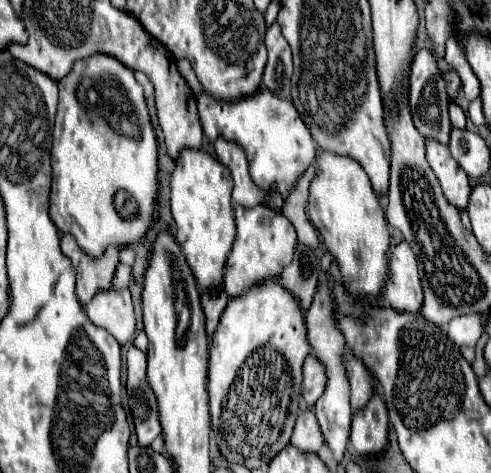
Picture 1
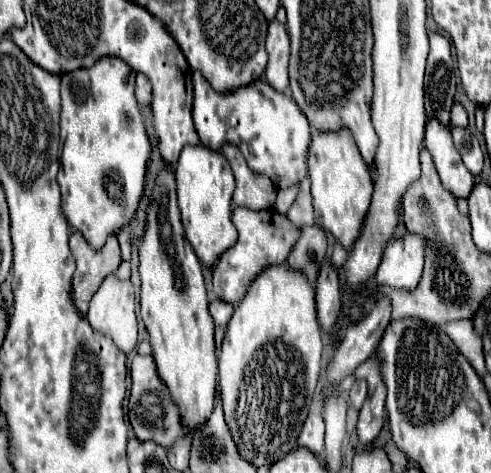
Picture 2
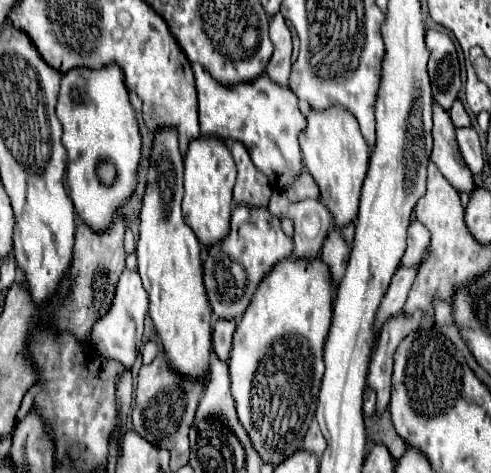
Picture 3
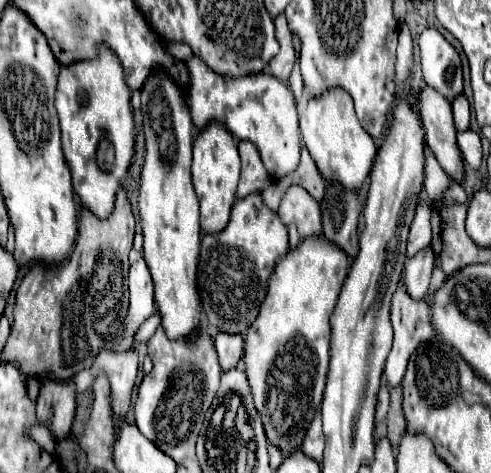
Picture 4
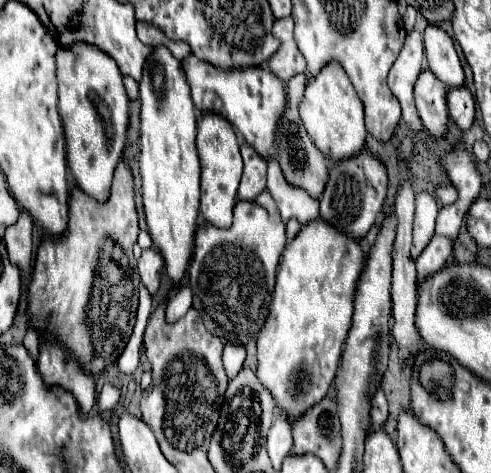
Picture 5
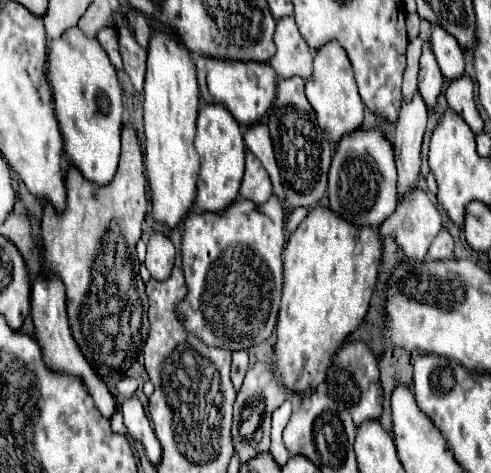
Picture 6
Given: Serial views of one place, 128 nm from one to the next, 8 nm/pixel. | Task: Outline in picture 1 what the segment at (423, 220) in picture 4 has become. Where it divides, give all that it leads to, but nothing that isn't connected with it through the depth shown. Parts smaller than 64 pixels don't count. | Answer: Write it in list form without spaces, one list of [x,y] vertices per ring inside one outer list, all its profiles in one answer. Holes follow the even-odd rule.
[[[400,242],[390,254],[392,278],[384,290],[384,302],[396,312],[418,314],[424,302],[416,258],[408,242]]]

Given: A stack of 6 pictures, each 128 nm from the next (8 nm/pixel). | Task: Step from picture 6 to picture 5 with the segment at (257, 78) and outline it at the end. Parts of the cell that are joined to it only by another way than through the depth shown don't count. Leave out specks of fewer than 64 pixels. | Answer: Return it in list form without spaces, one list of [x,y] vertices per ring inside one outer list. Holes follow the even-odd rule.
[[[194,54],[182,60],[186,80],[190,84],[190,96],[196,112],[216,112],[226,118],[244,140],[256,148],[256,152],[268,160],[278,160],[276,132],[282,112],[286,108],[286,84],[272,76],[266,68],[242,68],[242,70],[222,70],[212,64],[204,64]]]

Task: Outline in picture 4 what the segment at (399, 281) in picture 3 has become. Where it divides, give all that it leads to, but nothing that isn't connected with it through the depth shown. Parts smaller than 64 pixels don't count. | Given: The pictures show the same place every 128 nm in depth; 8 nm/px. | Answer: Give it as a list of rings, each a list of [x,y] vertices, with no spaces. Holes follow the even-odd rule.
[[[426,248],[426,250],[418,252],[414,258],[406,260],[402,278],[404,278],[408,296],[412,296],[414,300],[424,298],[432,270],[434,270],[434,254],[430,248]]]

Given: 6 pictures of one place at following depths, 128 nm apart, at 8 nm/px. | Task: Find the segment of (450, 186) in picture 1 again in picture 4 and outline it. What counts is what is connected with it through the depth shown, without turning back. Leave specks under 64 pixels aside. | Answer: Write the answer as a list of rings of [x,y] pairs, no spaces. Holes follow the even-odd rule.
[[[422,86],[422,92],[418,96],[420,108],[422,108],[422,120],[426,126],[426,144],[436,156],[438,164],[444,168],[444,172],[454,180],[464,180],[464,162],[462,154],[456,144],[456,128],[452,120],[452,108],[450,102],[440,96],[440,92],[432,92],[432,88]]]

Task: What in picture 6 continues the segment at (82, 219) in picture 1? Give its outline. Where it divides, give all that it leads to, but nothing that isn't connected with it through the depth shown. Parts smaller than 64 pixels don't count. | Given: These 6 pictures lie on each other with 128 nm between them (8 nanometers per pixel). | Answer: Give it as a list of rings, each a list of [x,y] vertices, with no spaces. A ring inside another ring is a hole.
[[[70,28],[48,46],[48,80],[54,90],[54,110],[64,138],[64,152],[82,176],[98,186],[112,182],[122,132],[122,88],[116,68],[96,38],[88,38],[80,28]]]

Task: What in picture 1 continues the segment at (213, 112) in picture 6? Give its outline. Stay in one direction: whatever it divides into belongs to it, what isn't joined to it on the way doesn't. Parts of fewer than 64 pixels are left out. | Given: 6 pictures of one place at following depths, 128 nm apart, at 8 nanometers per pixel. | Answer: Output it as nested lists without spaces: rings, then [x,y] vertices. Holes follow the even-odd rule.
[[[184,150],[172,174],[172,216],[176,220],[176,242],[196,278],[198,288],[216,288],[222,282],[224,262],[230,254],[236,226],[230,202],[232,176],[218,160],[202,150]]]

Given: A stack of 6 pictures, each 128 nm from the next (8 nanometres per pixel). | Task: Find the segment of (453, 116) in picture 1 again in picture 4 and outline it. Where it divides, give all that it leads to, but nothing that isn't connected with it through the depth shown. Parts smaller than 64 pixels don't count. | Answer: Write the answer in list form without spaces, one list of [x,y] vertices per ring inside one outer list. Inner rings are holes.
[[[458,96],[456,100],[452,100],[452,110],[454,110],[454,124],[458,132],[468,130],[470,126],[470,104],[466,100],[466,96]]]

